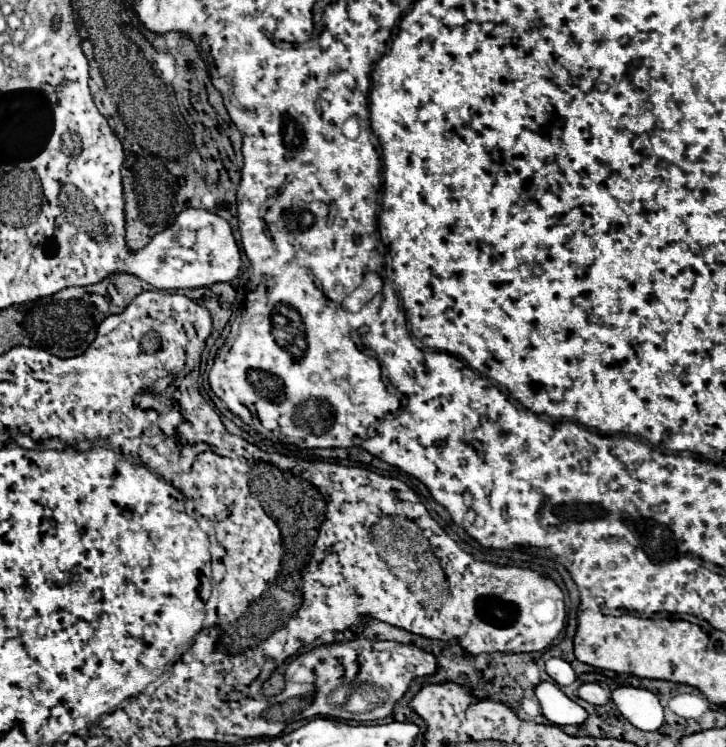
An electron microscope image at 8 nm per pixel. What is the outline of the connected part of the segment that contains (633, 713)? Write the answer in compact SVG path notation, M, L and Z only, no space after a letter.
M618 687L616 689L618 711L642 731L658 731L664 725L662 705L658 697L646 689L638 687Z

